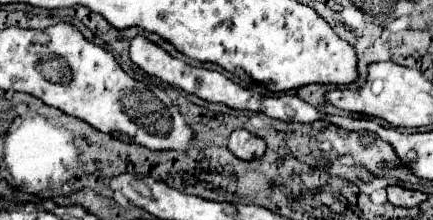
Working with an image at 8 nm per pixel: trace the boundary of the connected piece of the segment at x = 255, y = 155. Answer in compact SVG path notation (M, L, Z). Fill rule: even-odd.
M236 129L230 139L228 139L228 149L244 161L252 161L252 159L260 159L266 153L266 143L264 139L252 135L250 131L244 129Z

